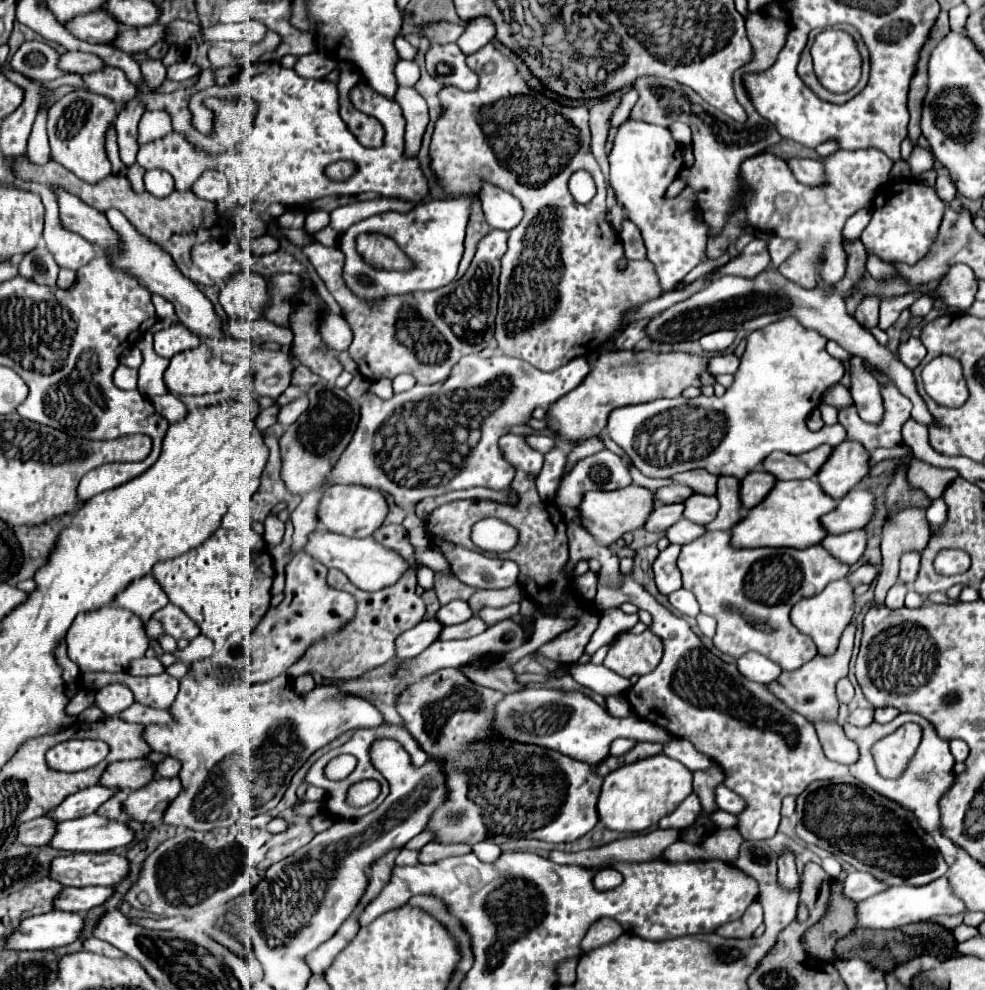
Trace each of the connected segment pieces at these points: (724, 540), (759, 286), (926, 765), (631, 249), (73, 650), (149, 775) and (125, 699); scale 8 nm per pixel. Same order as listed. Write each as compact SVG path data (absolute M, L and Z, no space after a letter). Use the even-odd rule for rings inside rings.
M689 519L667 529L671 543L683 545L677 559L677 567L683 575L683 587L697 597L701 613L717 619L717 633L713 643L719 651L731 657L741 657L747 651L759 651L765 657L777 661L783 671L799 669L807 663L817 649L813 639L801 635L791 623L791 607L803 599L821 593L831 581L843 579L851 573L851 567L835 559L821 545L809 549L777 549L777 547L755 547L737 549L731 545L731 531L709 531L705 525L697 525ZM703 535L703 537L701 537ZM693 541L693 543L691 543ZM723 603L735 605L743 615L753 615L773 625L775 633L761 633L753 629L739 613L723 609Z
M769 267L761 271L759 275L747 279L747 277L737 277L737 275L723 275L711 281L703 291L695 293L687 301L681 301L657 317L653 317L647 325L647 335L659 341L697 341L703 335L719 329L745 329L745 331L757 331L773 321L781 321L781 317L797 317L807 329L817 329L821 335L827 339L837 341L843 349L847 349L851 355L861 357L865 363L875 367L879 373L887 375L887 379L913 403L911 417L925 425L931 427L935 425L935 417L929 413L925 401L917 393L913 371L901 365L901 361L883 345L877 343L877 339L867 331L857 325L857 319L847 313L845 301L839 293L825 295L821 289L803 289L801 285L785 279L777 269Z
M901 713L897 715L891 723L871 723L867 727L855 727L851 723L845 723L845 735L857 743L859 747L859 759L855 763L849 765L849 771L853 777L857 777L859 781L865 781L865 785L869 785L871 789L877 789L877 793L885 793L885 797L893 797L893 801L901 801L901 805L905 805L907 809L913 809L913 813L917 815L921 827L925 831L939 831L939 825L937 825L937 817L939 817L939 809L937 809L937 801L941 799L941 793L945 793L945 789L949 789L949 785L953 783L953 765L955 765L955 759L953 755L949 753L949 743L945 739L941 739L935 731L935 727L921 715L917 713ZM907 721L919 721L919 725L923 727L923 739L919 743L919 749L909 765L909 769L895 781L887 781L883 779L877 769L875 769L875 761L871 757L871 745L875 741L879 741L881 737L887 737L889 733L893 733L899 725L907 723Z
M631 221L623 223L619 239L621 239L623 247L625 247L625 257L627 259L645 259L647 257L643 237L641 237L641 233L635 229L635 225Z
M101 607L91 613L79 613L67 631L69 657L81 671L125 671L133 659L145 655L149 639L143 631L143 621L121 607Z
M133 759L133 761L121 761L109 765L105 769L105 777L101 777L101 783L105 785L121 785L125 791L135 791L145 787L155 777L155 763L149 759Z
M105 685L95 693L95 705L107 715L117 715L125 711L129 705L133 705L133 695L125 687L115 687L115 685Z

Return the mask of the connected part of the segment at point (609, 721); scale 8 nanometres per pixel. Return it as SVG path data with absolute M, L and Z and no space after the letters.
M525 689L519 693L505 695L497 705L497 733L509 737L511 741L529 741L533 745L545 745L547 749L557 749L563 755L597 767L609 757L609 747L617 737L637 737L639 741L661 741L667 743L671 735L635 715L613 717L605 707L589 699L581 691L561 691L561 689Z

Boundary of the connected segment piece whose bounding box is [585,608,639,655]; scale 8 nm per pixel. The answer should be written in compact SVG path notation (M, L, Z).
M611 608L607 611L601 611L601 619L599 619L599 627L593 633L589 645L585 647L587 655L593 655L599 647L603 647L605 643L609 643L617 633L631 629L633 625L639 622L636 613L626 614L620 608Z

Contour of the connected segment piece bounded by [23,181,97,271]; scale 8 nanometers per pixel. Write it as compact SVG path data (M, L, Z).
M23 181L25 187L33 193L39 193L45 205L45 229L43 239L47 243L47 249L53 253L59 267L77 271L79 267L87 265L95 255L95 247L89 245L81 235L67 231L59 221L59 205L57 195L49 185L41 185L32 181Z

